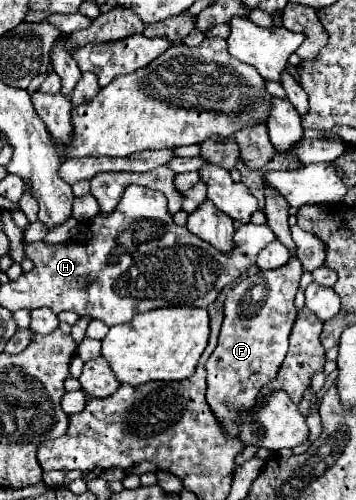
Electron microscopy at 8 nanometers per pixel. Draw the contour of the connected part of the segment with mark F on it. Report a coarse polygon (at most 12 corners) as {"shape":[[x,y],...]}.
{"shape":[[301,263],[227,293],[207,403],[237,435],[279,373]]}

